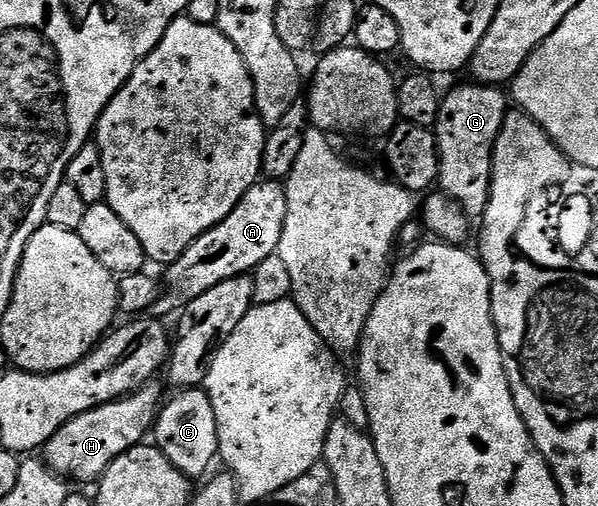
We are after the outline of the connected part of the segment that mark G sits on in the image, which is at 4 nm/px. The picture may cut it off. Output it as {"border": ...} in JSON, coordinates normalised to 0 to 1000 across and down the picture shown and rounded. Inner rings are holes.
{"border":[[[781,164],[741,186],[736,225],[726,249],[732,298],[736,300],[734,372],[742,387],[758,389],[783,423],[784,431],[808,431],[823,383],[823,308],[829,296],[829,277],[839,259],[839,243],[853,221],[853,192],[841,174],[826,168]]]}

